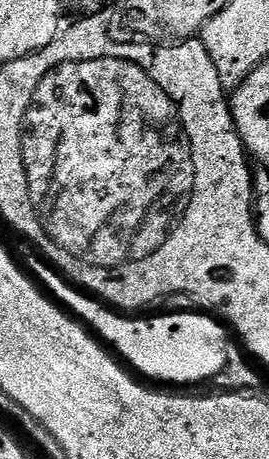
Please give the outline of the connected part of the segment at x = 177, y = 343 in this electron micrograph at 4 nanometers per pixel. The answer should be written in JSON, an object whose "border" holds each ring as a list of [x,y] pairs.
{"border":[[[73,293],[77,294],[67,295],[64,305],[82,323],[92,327],[114,351],[125,350],[141,370],[157,374],[159,384],[164,378],[205,378],[205,374],[213,374],[213,370],[221,366],[221,358],[225,358],[225,350],[221,350],[221,334],[226,327],[208,313],[157,314],[154,318],[137,318],[141,316],[126,316],[84,293]]]}

